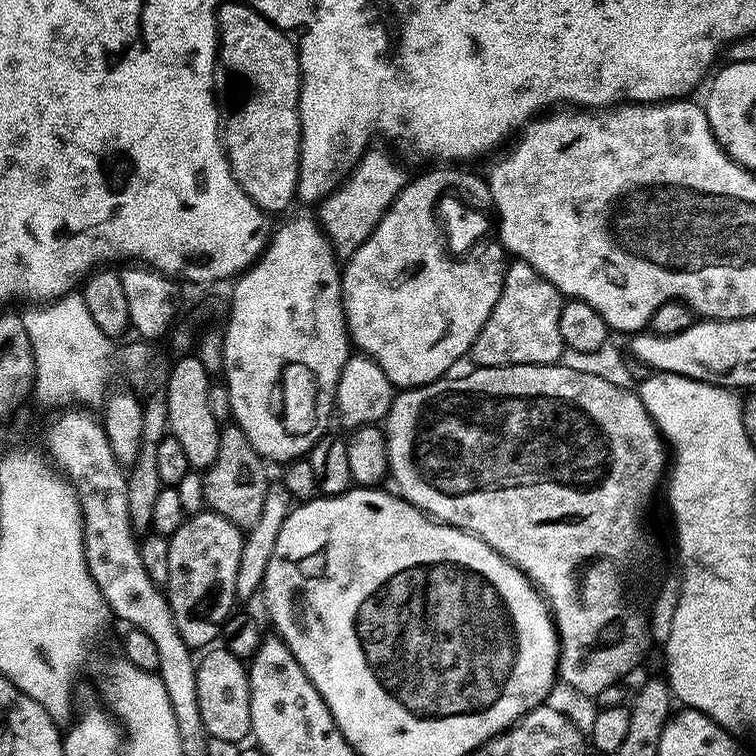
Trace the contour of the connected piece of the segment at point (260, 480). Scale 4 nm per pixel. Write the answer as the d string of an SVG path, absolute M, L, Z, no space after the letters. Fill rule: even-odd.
M228 422L221 427L218 458L203 473L204 503L209 509L222 518L230 518L240 529L247 530L258 522L262 515L262 502L266 502L266 490L270 477L266 469L266 461L259 456L250 444L250 438L235 422Z

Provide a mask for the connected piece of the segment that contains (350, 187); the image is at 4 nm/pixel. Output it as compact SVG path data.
M370 148L361 156L356 167L337 185L335 191L324 197L319 205L318 222L341 259L351 257L358 246L373 233L407 181L408 174L397 166L392 157L382 150Z

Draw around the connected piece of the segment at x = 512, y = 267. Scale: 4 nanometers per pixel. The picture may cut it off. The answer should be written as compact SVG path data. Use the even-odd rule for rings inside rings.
M513 259L509 263L508 268L504 272L504 285L502 286L502 294L498 294L498 302L494 302L494 310L490 310L490 318L486 318L486 322L482 326L482 330L478 334L478 338L472 343L470 353L471 359L476 359L475 363L482 368L501 368L502 366L510 366L511 364L555 364L561 359L562 354L565 355L564 339L562 338L562 330L558 326L558 318L560 311L564 305L565 297L546 278L542 278L542 274L538 274L538 270L534 270L534 266L530 266L524 260Z

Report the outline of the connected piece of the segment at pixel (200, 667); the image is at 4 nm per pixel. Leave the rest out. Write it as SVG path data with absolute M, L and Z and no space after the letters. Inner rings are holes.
M212 646L199 657L196 664L198 710L201 711L207 735L237 743L251 733L250 682L245 661L238 659L223 646Z

